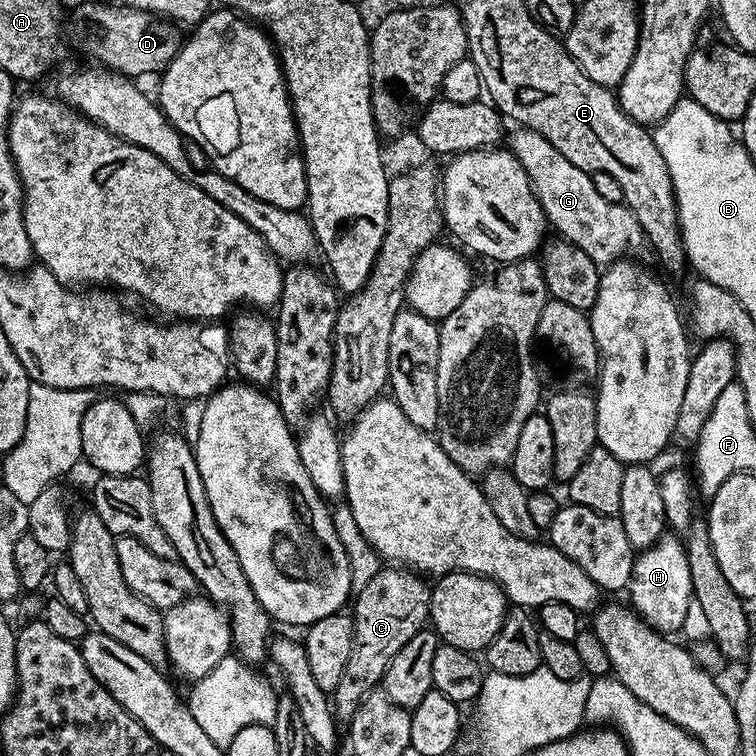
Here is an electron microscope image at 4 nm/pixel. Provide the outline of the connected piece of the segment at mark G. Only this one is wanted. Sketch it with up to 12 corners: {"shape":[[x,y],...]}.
{"shape":[[542,134],[506,144],[532,179],[545,221],[598,266],[642,244],[624,204]]}

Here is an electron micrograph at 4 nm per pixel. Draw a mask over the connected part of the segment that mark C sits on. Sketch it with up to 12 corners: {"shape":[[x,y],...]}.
{"shape":[[384,566],[355,593],[333,713],[351,721],[429,623],[429,581]]}

